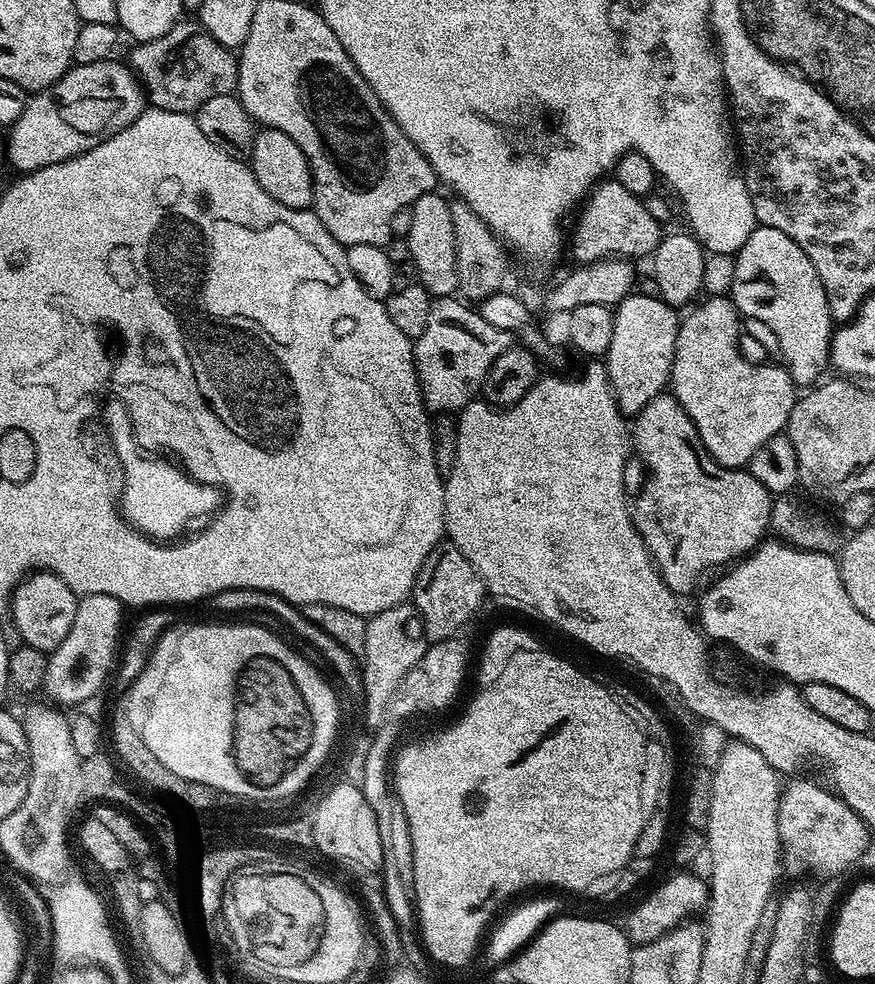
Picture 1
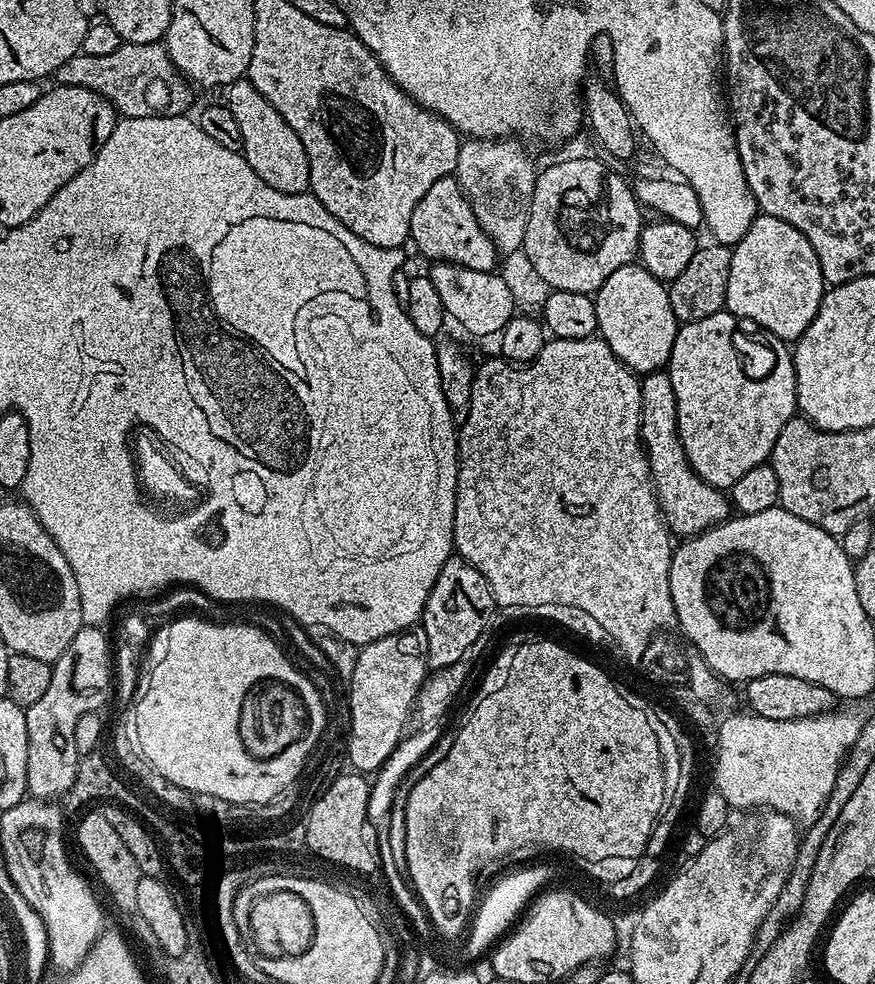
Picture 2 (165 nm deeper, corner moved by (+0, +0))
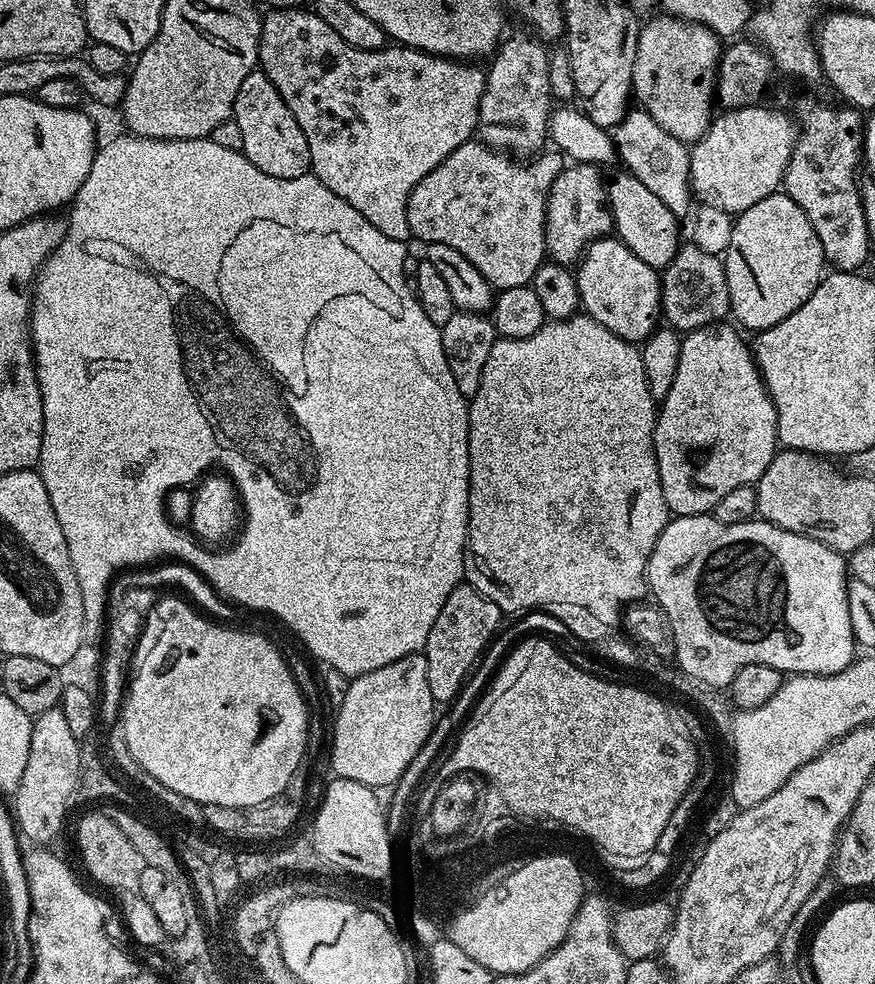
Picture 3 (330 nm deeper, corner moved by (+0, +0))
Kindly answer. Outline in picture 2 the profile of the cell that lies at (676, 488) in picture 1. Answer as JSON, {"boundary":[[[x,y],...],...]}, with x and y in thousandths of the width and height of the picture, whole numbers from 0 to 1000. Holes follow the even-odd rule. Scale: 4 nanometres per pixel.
{"boundary":[[[762,377],[742,378],[731,386],[731,450],[736,452],[736,461],[741,465],[754,523],[769,546],[797,545],[799,541],[833,527],[833,505],[824,497],[802,490],[784,465],[784,457],[773,436],[770,388],[766,388]]]}

